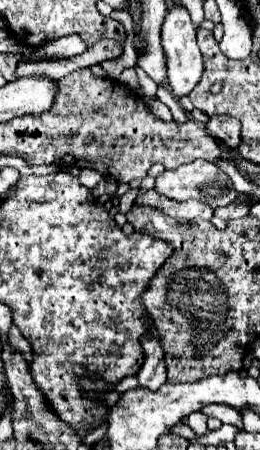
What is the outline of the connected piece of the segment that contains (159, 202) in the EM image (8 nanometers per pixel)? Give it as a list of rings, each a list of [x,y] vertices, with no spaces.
[[[153,189],[147,191],[141,199],[137,199],[137,205],[149,205],[159,211],[163,211],[169,217],[175,219],[211,219],[213,209],[205,205],[203,201],[171,201],[167,197],[159,197]]]

